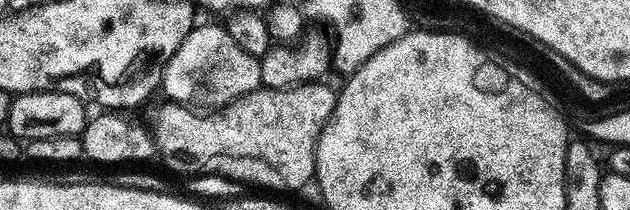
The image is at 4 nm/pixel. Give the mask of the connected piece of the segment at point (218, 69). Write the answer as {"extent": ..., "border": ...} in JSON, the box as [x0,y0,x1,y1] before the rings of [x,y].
{"extent":[161,26,261,109],"border":[[[194,26],[187,33],[187,37],[175,49],[175,53],[167,61],[165,75],[161,79],[161,87],[165,91],[165,99],[180,103],[181,106],[190,109],[220,109],[250,95],[252,91],[261,87],[261,65],[258,56],[251,53],[243,53],[239,45],[235,45],[235,37],[224,27],[201,27]]]}

